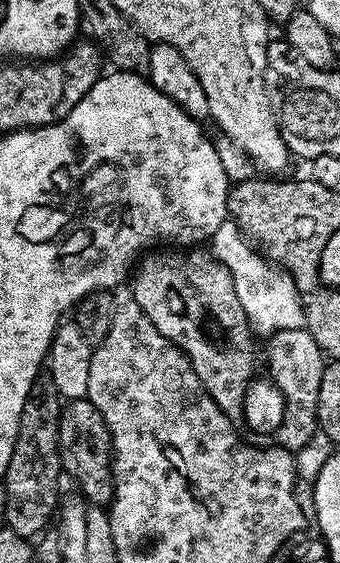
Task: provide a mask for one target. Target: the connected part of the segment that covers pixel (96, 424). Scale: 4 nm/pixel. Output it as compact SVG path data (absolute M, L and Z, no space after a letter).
M86 399L68 401L60 411L60 468L80 484L79 492L92 507L112 504L112 436L106 427L106 419Z

